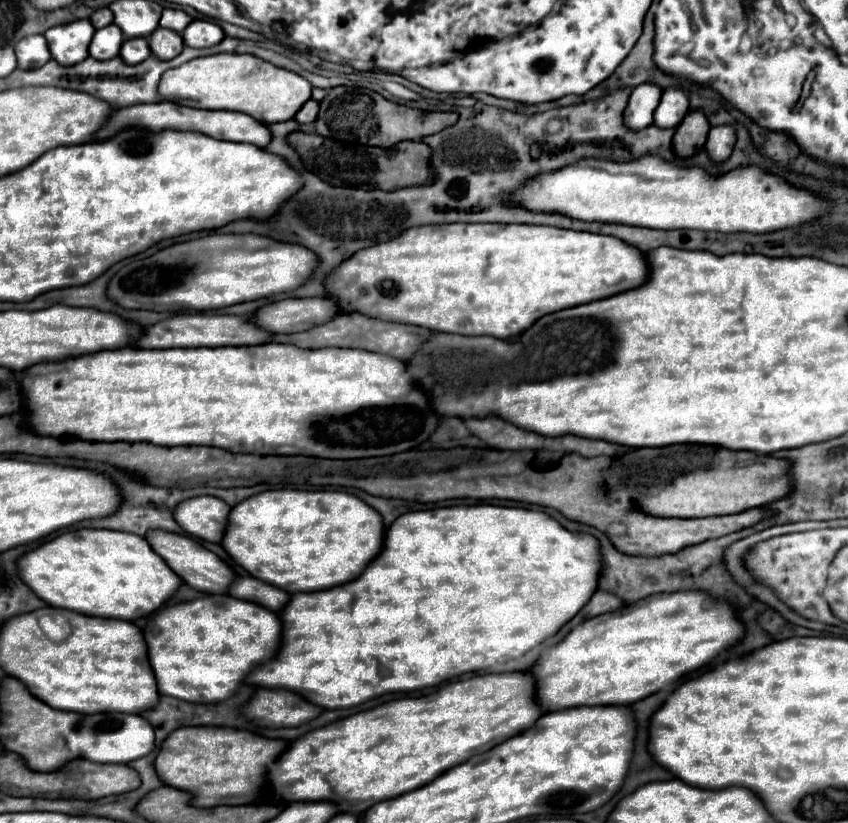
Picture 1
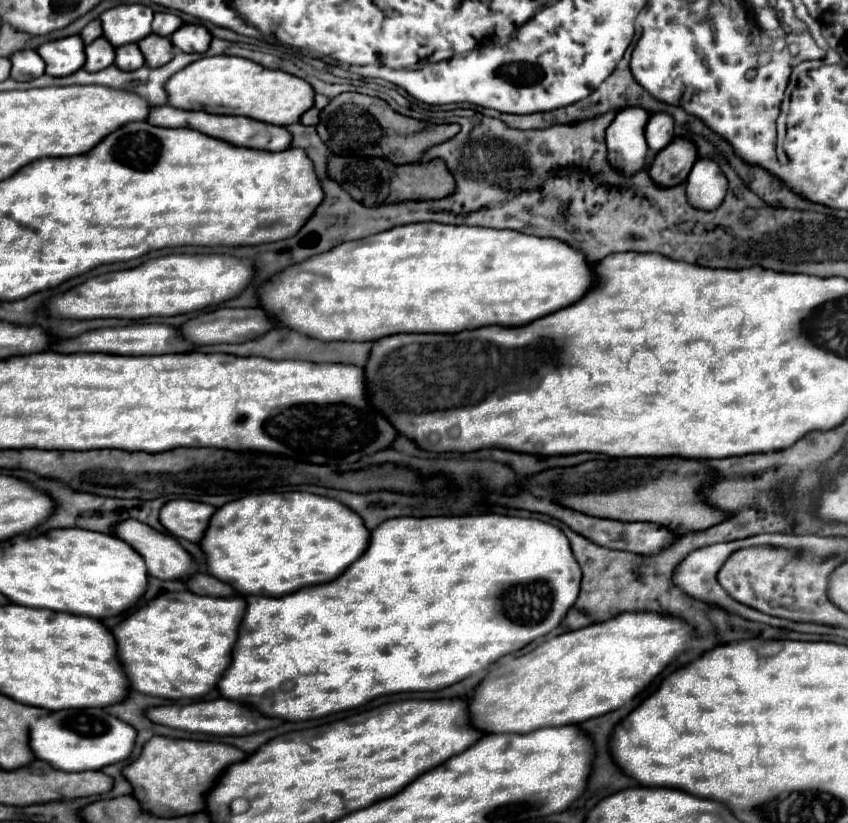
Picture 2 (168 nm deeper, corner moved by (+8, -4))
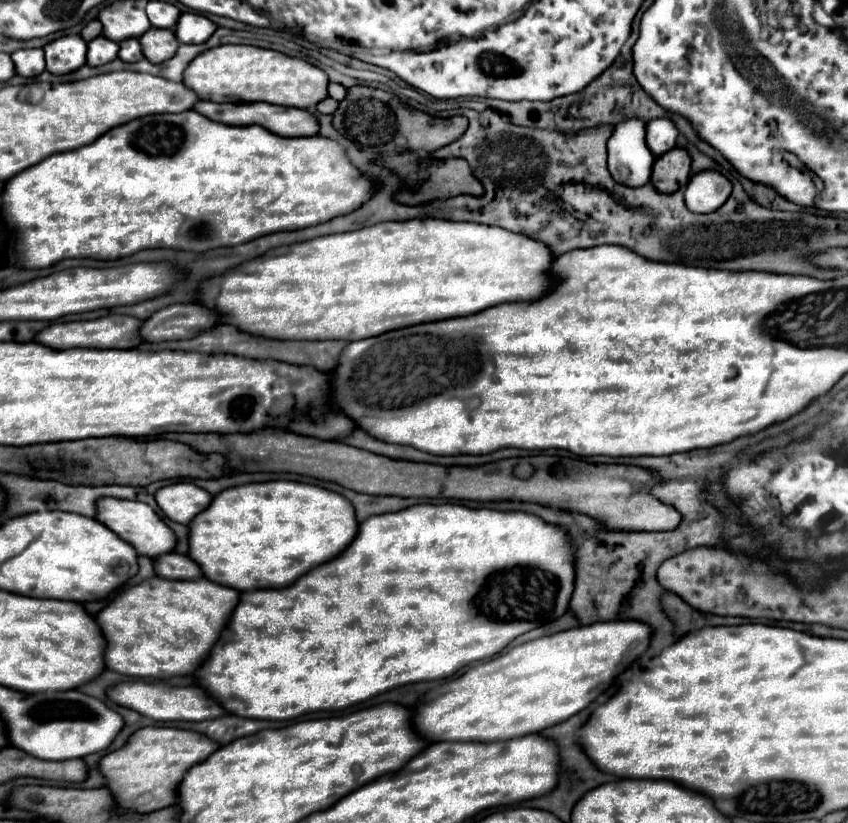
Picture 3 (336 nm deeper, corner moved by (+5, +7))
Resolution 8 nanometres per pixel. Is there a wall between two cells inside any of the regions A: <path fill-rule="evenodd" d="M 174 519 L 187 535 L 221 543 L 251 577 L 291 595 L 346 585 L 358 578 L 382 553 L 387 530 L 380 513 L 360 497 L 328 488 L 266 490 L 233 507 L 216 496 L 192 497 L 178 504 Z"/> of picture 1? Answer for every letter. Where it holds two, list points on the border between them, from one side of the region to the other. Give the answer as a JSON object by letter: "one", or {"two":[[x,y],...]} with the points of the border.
{"A":{"two":[[232,507],[228,515],[228,526],[225,529],[221,542]]}}

